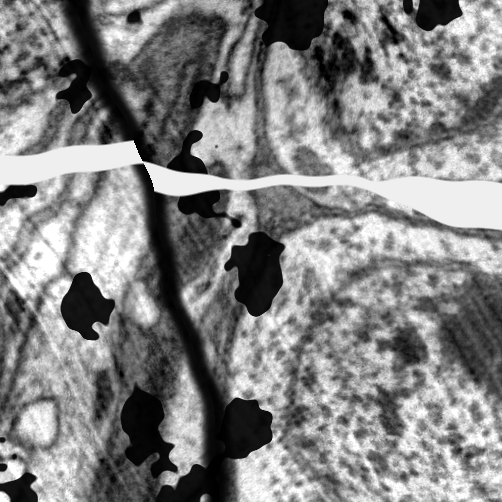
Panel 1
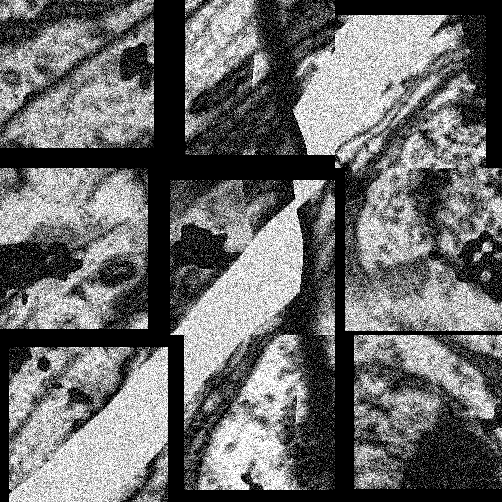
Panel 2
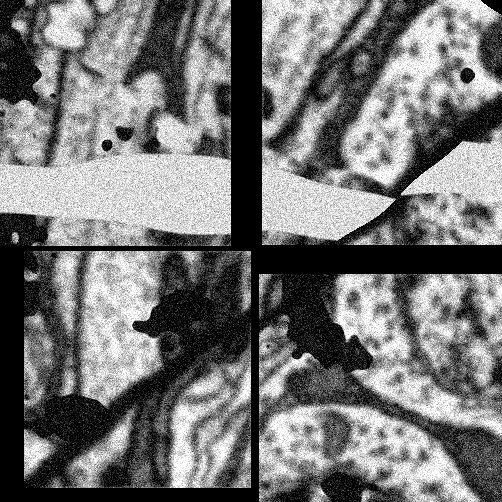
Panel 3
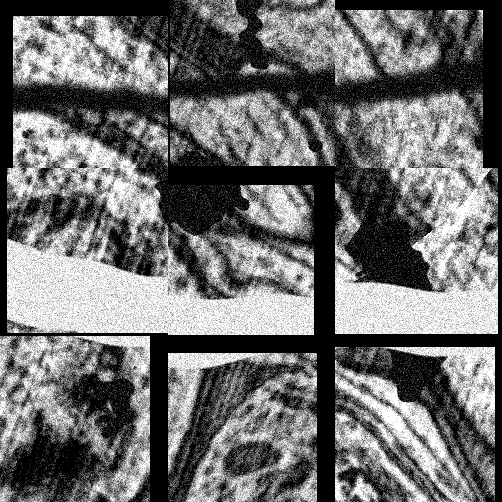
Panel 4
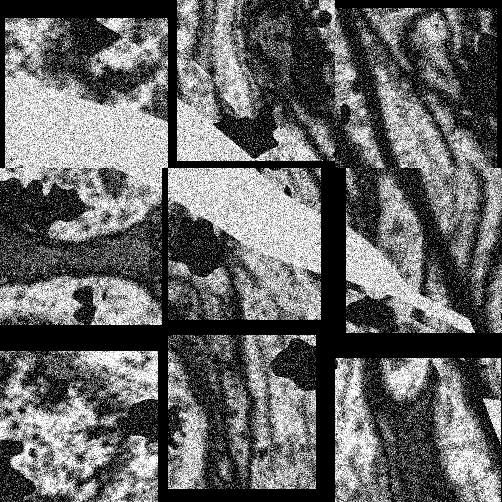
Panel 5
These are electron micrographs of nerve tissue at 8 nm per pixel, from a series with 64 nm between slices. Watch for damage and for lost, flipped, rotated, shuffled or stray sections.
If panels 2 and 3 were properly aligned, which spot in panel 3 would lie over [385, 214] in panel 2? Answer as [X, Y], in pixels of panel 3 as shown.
[273, 443]

